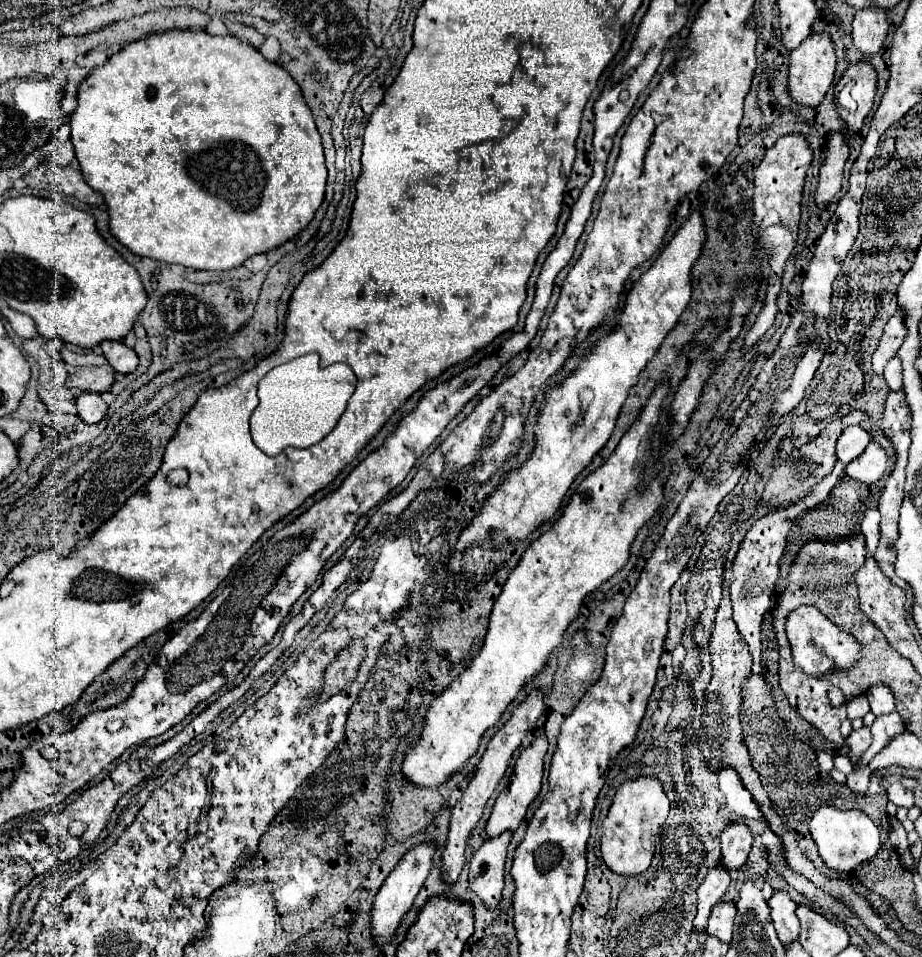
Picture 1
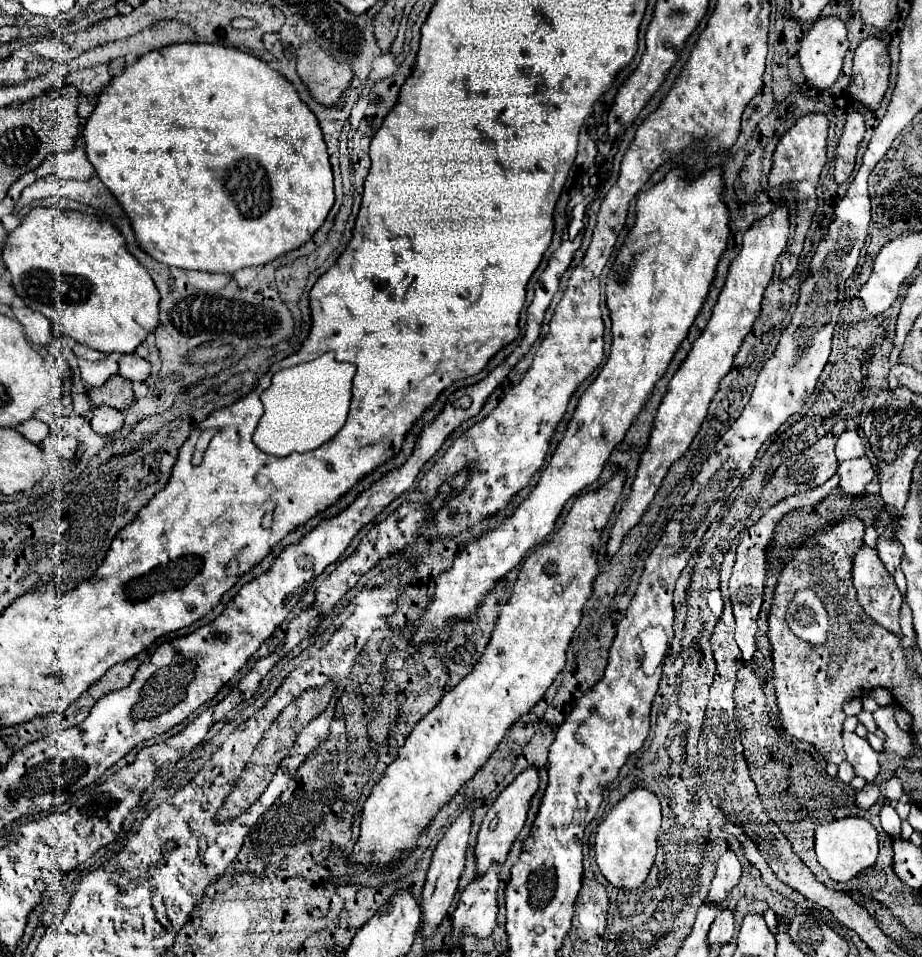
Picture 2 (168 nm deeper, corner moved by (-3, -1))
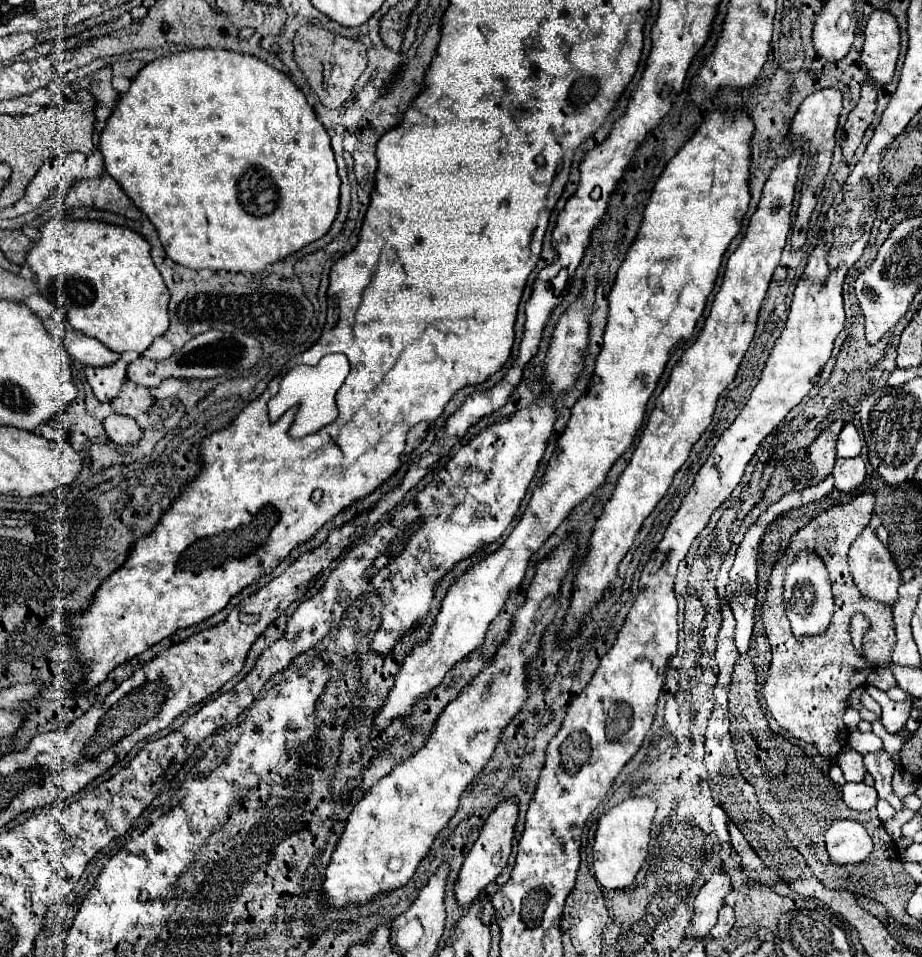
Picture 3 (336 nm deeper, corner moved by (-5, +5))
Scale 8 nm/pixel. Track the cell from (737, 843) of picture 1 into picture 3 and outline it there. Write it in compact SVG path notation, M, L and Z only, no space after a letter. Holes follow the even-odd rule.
M718 869L710 881L700 889L694 901L694 917L690 935L696 939L708 937L710 929L716 923L718 909L724 905L724 897L730 893L730 877L724 869Z

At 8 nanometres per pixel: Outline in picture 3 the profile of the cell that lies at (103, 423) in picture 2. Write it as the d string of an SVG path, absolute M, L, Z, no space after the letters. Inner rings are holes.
M118 413L108 415L102 425L104 425L106 435L108 435L114 443L118 443L118 445L130 445L130 443L134 445L134 443L138 443L140 437L142 437L142 431L140 431L138 423L136 423L134 419L130 419L130 417L122 417L122 415L118 415Z

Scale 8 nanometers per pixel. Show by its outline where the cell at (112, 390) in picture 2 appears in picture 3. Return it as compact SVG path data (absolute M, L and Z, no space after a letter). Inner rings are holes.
M124 381L118 397L110 401L114 413L122 413L128 417L138 417L146 413L152 403L154 403L154 397L150 395L150 391L146 387L134 385L132 381Z

